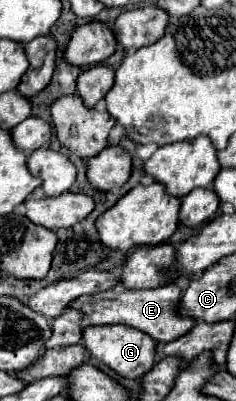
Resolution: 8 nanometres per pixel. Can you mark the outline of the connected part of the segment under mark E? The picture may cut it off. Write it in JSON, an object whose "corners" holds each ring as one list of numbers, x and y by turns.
{"corners":[[173,282,153,290,129,290,129,288,115,286,111,290,93,296,79,296,69,304,69,308,79,310,83,314,81,328,103,326,103,324,125,324,149,334,155,342,171,342,195,326,193,318,177,316,175,306,179,302,179,296,181,296,181,288]]}

